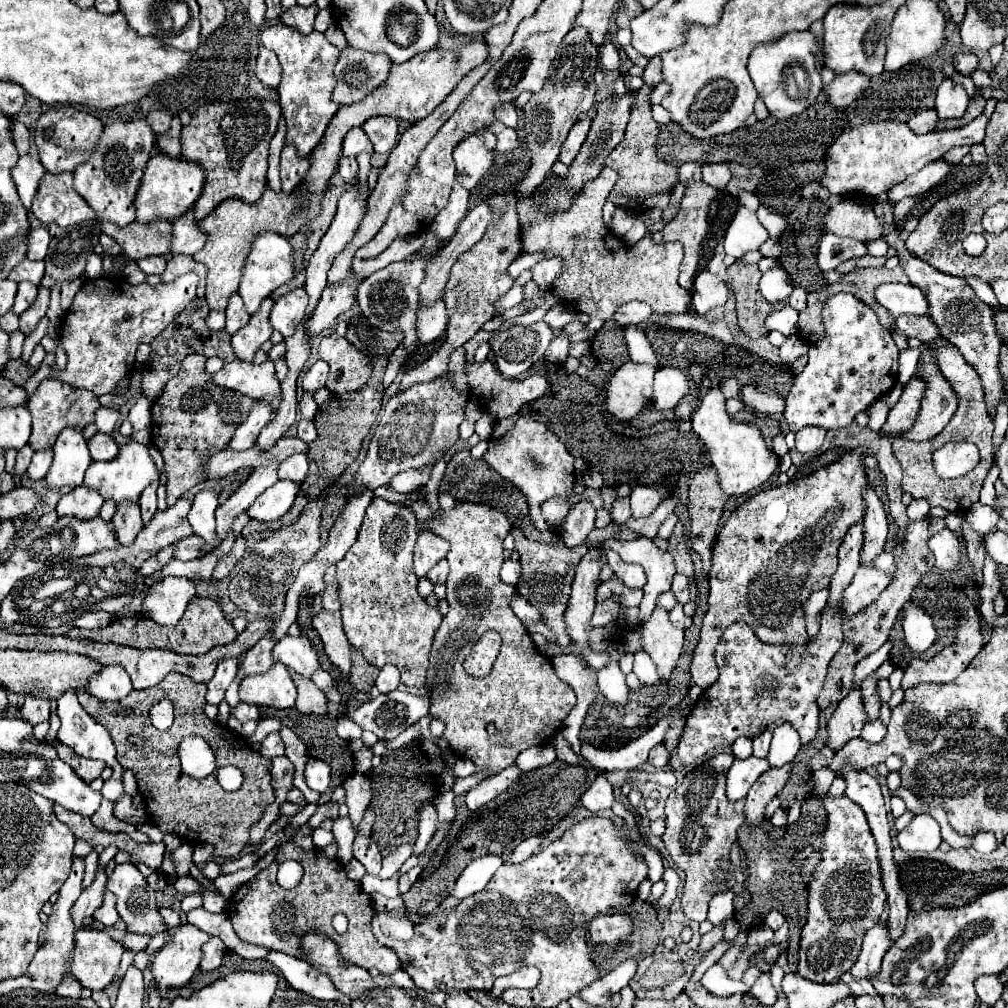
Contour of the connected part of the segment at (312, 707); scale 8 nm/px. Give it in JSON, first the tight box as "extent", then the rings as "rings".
{"extent":[291,671,327,715],"rings":[[[291,671],[291,677],[293,677],[293,681],[297,685],[297,693],[299,693],[295,707],[301,713],[315,713],[315,715],[327,713],[327,697],[325,697],[325,693],[309,677],[301,677],[295,671]]]}

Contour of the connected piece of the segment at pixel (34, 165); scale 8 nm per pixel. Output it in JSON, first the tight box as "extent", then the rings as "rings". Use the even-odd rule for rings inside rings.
{"extent":[13,153,45,209],"rings":[[[25,153],[19,157],[17,165],[13,167],[13,179],[21,197],[21,203],[25,205],[25,209],[31,207],[31,201],[37,193],[39,187],[39,179],[43,177],[45,167],[39,163],[37,155],[33,153]]]}

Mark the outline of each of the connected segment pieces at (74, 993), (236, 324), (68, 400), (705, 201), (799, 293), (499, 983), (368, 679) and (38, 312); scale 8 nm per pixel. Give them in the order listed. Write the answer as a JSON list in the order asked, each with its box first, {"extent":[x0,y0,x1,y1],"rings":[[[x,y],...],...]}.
[{"extent":[55,975,81,999],"rings":[[[65,975],[63,977],[63,981],[59,983],[59,987],[55,989],[55,993],[59,995],[59,997],[71,997],[71,999],[77,999],[79,995],[81,995],[81,985],[79,985],[79,981],[73,977],[73,975]]]},{"extent":[225,293,249,335],"rings":[[[237,293],[231,297],[231,301],[229,301],[227,309],[225,309],[225,315],[227,315],[225,331],[227,331],[229,335],[235,335],[241,327],[247,325],[247,321],[249,321],[249,313],[245,311],[243,301],[241,301],[241,297],[239,297]]]},{"extent":[27,379,99,451],"rings":[[[45,379],[37,387],[35,395],[27,401],[27,409],[33,415],[33,433],[31,433],[29,445],[35,451],[47,451],[55,445],[59,433],[65,427],[85,429],[89,423],[93,423],[95,421],[95,411],[99,409],[99,399],[87,389],[77,389],[77,387],[67,385],[59,379]]]},{"extent":[663,181,717,289],"rings":[[[701,181],[699,183],[689,183],[689,187],[687,187],[683,199],[681,199],[681,207],[679,207],[677,217],[663,229],[663,241],[665,243],[669,243],[669,241],[683,243],[685,259],[681,263],[681,275],[679,275],[679,285],[683,289],[691,289],[693,287],[695,273],[697,273],[697,261],[699,261],[699,245],[701,245],[701,241],[705,239],[705,235],[709,231],[707,213],[709,213],[709,205],[711,205],[715,195],[717,195],[717,191],[707,187],[707,185],[701,185]]]},{"extent":[787,289,807,311],"rings":[[[795,289],[795,291],[791,293],[787,305],[793,307],[793,309],[797,309],[797,311],[803,311],[805,305],[807,305],[807,295],[805,295],[805,291],[803,291],[803,289]]]},{"extent":[491,967,539,997],"rings":[[[521,967],[519,971],[515,971],[511,975],[499,977],[491,989],[491,995],[499,997],[503,993],[503,989],[509,989],[509,987],[533,989],[537,985],[537,981],[539,981],[539,971],[535,967]]]},{"extent":[351,649,379,691],"rings":[[[351,649],[353,653],[353,669],[351,669],[351,683],[357,691],[371,691],[371,687],[375,685],[375,677],[379,673],[379,669],[375,665],[369,665],[363,657],[363,653],[359,653],[359,649]]]},{"extent":[19,287,49,335],"rings":[[[39,287],[39,297],[35,299],[35,303],[21,315],[21,323],[19,323],[19,331],[23,335],[29,335],[35,331],[35,327],[39,325],[39,321],[45,317],[49,309],[49,291]]]}]

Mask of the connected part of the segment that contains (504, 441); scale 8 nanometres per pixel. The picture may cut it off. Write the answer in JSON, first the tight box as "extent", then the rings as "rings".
{"extent":[483,416,575,531],"rings":[[[509,416],[496,422],[493,433],[489,439],[489,451],[483,457],[487,465],[505,481],[515,485],[527,499],[529,505],[529,517],[535,525],[535,529],[543,531],[547,529],[547,523],[541,515],[539,505],[547,497],[567,497],[573,493],[575,485],[575,469],[573,469],[573,457],[569,455],[567,447],[555,437],[547,425],[526,416]]]}

